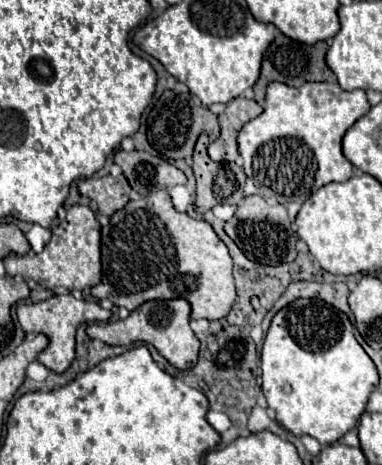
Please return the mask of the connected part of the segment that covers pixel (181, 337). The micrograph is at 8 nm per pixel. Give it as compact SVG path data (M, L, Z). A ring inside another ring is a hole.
M183 298L175 300L151 300L141 304L137 310L133 310L125 320L117 322L105 322L105 324L89 324L87 336L91 340L101 340L107 346L125 346L133 342L147 342L157 348L157 352L175 368L187 370L193 368L199 354L199 340L189 328L189 302Z

